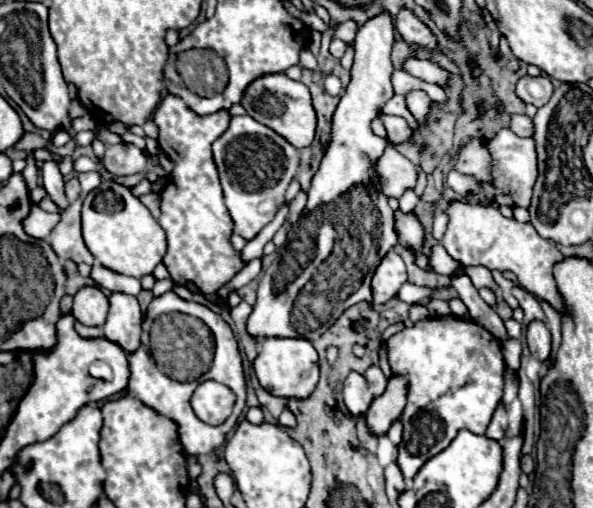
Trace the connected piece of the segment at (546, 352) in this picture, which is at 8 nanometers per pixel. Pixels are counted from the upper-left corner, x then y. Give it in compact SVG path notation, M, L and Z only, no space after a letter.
M532 322L528 326L526 340L528 340L528 348L536 360L540 360L540 362L550 360L552 338L550 338L550 330L544 326L544 322Z

